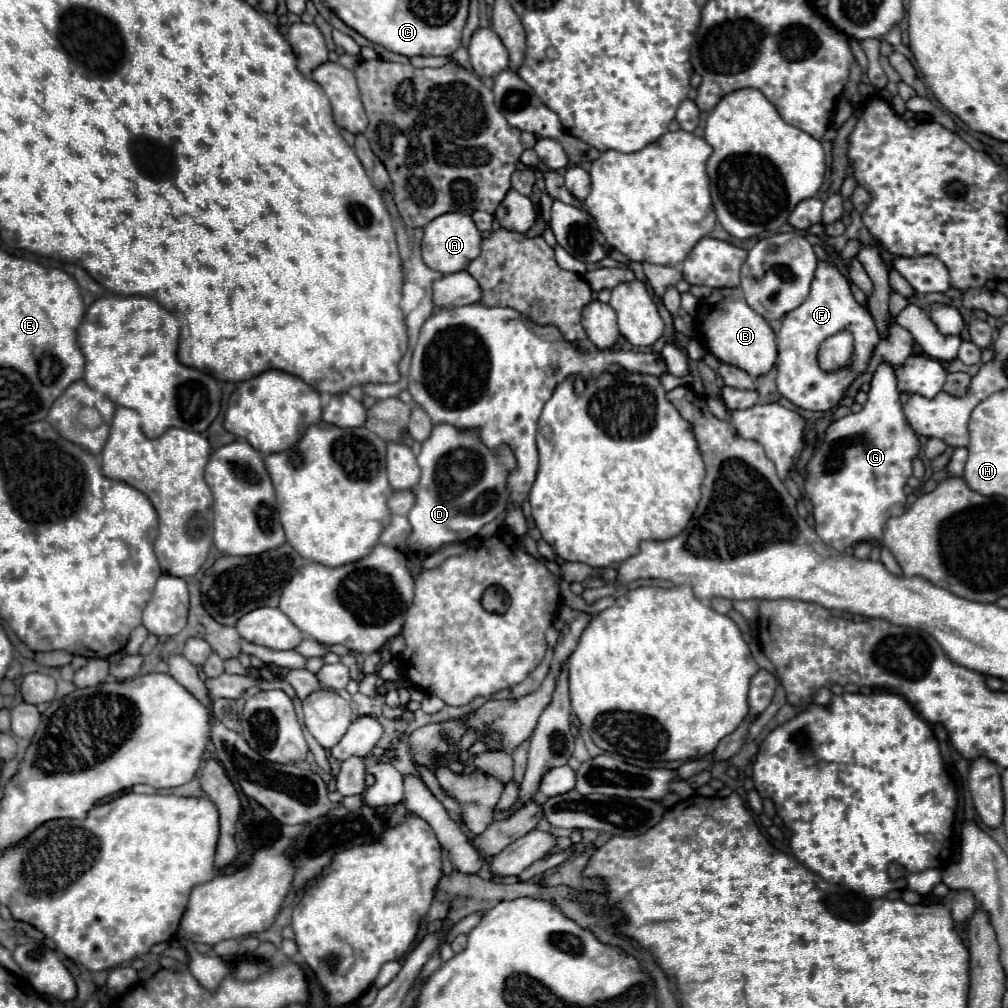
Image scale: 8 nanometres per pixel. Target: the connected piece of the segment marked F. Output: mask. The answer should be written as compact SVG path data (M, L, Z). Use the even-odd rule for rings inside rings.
M819 262L815 270L815 280L811 284L809 298L799 308L785 314L781 330L777 332L777 348L779 348L777 388L797 408L827 412L839 404L847 388L853 384L853 380L867 370L867 364L873 356L877 342L879 342L879 334L877 334L875 322L869 310L853 298L847 276L843 276L835 264ZM843 330L851 332L855 338L851 362L849 366L837 372L823 372L817 360L819 346L825 338L837 332L843 332Z

